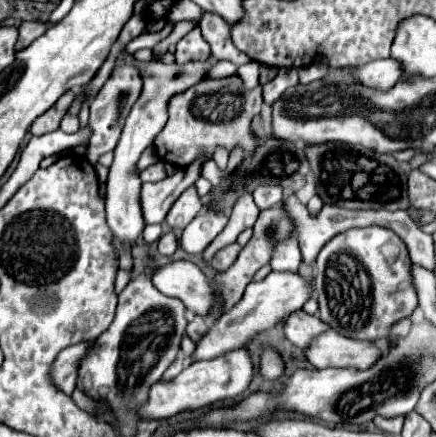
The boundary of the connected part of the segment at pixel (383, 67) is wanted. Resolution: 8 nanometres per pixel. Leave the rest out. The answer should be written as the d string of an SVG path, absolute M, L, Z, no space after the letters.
M384 59L384 61L372 61L366 63L362 67L354 69L354 77L376 91L388 91L392 89L392 85L400 79L402 69L398 67L398 63L394 63L394 59Z

